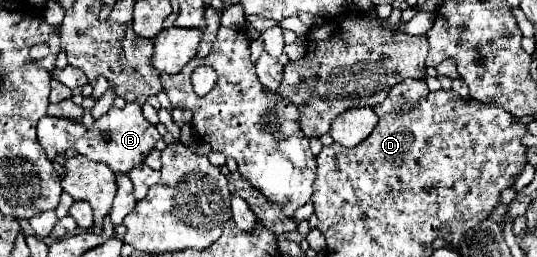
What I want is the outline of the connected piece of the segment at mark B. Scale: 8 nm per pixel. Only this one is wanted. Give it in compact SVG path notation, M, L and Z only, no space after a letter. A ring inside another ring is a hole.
M125 104L123 110L111 108L105 116L93 120L93 128L85 128L81 120L71 118L57 118L57 116L43 116L37 124L37 138L43 146L47 158L55 158L57 154L65 152L67 148L73 148L75 152L107 164L115 174L129 174L133 168L143 166L145 156L155 148L161 134L157 128L145 120L139 104ZM107 134L109 138L105 138Z

